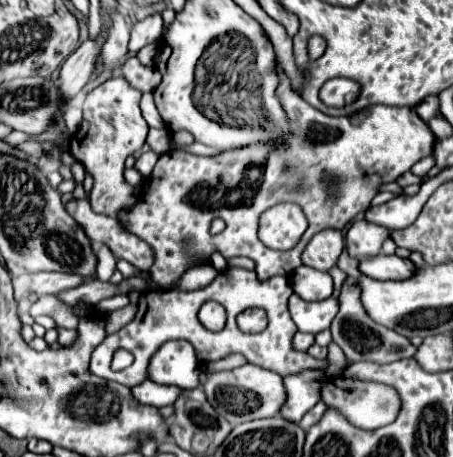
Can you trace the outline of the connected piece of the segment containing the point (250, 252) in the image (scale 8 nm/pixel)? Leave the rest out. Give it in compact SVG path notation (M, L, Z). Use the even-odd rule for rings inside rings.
M276 63L276 73L278 73L278 99L282 103L282 109L286 111L286 121L288 121L288 135L284 139L254 143L234 151L222 151L214 157L196 157L184 151L168 151L160 155L152 175L148 177L146 189L140 195L140 203L134 203L134 207L128 207L126 211L122 211L122 215L118 215L118 221L122 221L122 227L126 231L138 235L150 245L154 253L154 265L150 269L150 277L164 291L172 289L174 283L178 281L178 275L182 275L182 271L188 271L192 267L190 255L206 255L204 263L208 263L210 255L216 251L224 259L230 257L254 259L256 275L262 281L274 275L290 275L294 269L302 265L300 255L308 245L308 241L318 231L326 227L336 227L336 229L344 227L352 217L356 217L360 211L366 211L370 207L370 201L376 195L378 185L396 181L416 161L432 153L434 135L414 109L372 105L348 117L330 117L310 107L292 91L290 79L286 73L282 73L282 67L278 63ZM282 201L296 201L304 209L310 223L304 237L290 251L268 249L258 237L260 213ZM216 217L222 217L226 221L226 231L214 237L210 235L210 223Z

